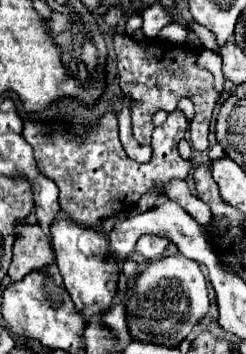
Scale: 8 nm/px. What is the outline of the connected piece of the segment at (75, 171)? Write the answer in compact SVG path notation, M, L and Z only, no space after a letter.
M171 112L167 120L153 132L153 158L147 164L139 164L127 158L117 136L115 114L105 114L101 118L101 124L87 134L87 140L75 140L63 124L55 122L25 122L23 138L33 146L39 172L57 184L61 210L71 220L89 226L117 214L125 206L133 206L155 182L165 184L173 178L187 178L187 172L191 172L193 166L177 152L177 144L185 136L185 132L187 120L183 112Z

